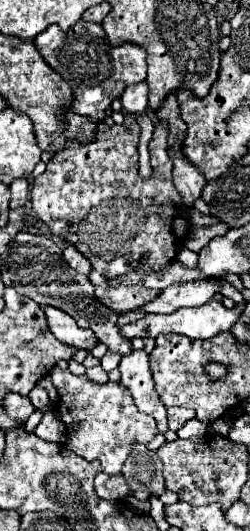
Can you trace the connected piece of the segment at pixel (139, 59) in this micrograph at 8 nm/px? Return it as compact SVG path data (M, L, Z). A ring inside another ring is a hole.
M78 21L68 33L62 35L58 25L50 25L44 33L34 39L38 53L44 61L62 75L62 79L72 87L72 111L76 115L90 117L94 123L106 117L106 109L114 99L118 99L128 85L146 79L146 51L134 43L110 45L102 25Z

